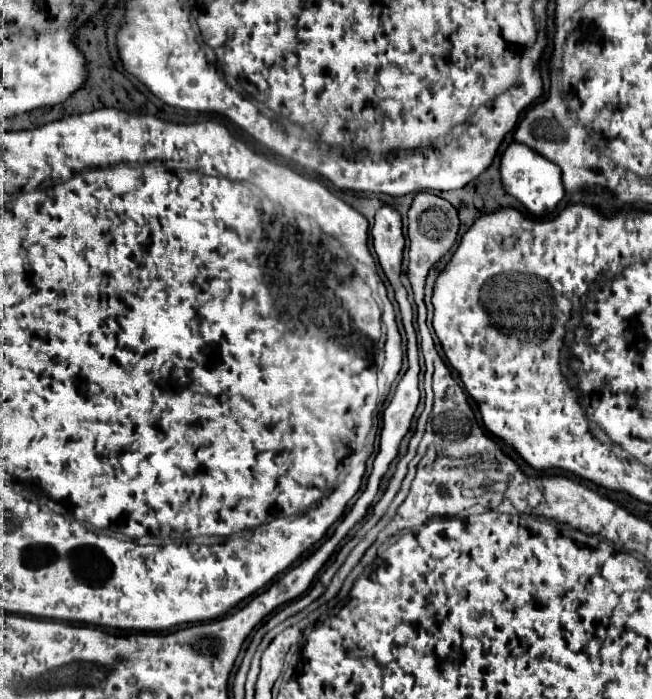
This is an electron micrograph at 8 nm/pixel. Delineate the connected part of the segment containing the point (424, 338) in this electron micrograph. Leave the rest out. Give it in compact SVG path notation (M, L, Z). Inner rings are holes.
M417 193L413 197L411 209L409 209L409 281L415 293L415 303L419 309L417 315L417 323L419 323L419 333L421 333L421 351L425 353L434 353L435 344L429 329L427 329L427 307L425 307L425 277L429 273L429 269L451 249L451 245L457 239L457 231L459 231L459 219L457 219L457 209L445 201L443 197L435 195L435 193Z

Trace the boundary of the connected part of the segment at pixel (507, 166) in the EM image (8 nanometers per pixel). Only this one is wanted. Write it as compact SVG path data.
M511 143L505 149L499 163L499 175L501 175L503 191L515 197L533 217L543 217L545 213L551 213L565 195L561 183L561 169L525 145Z

